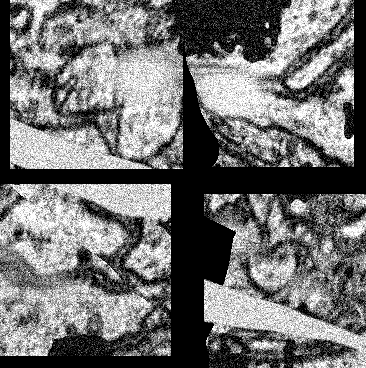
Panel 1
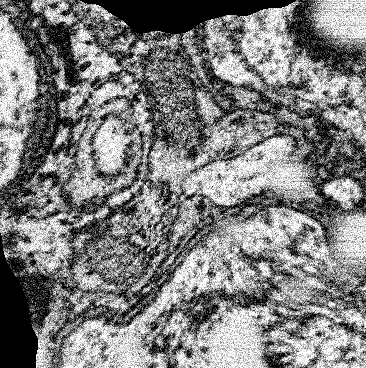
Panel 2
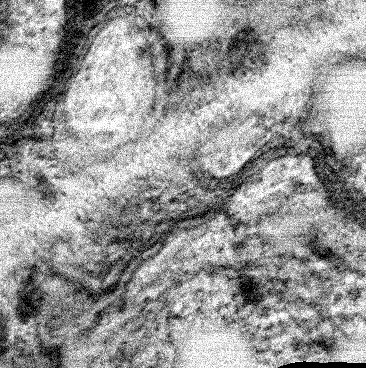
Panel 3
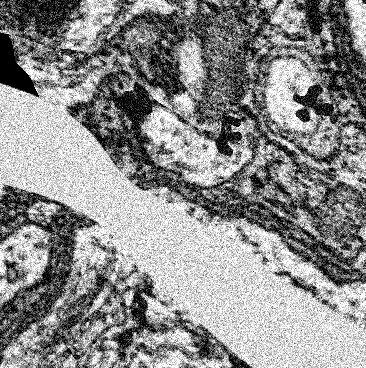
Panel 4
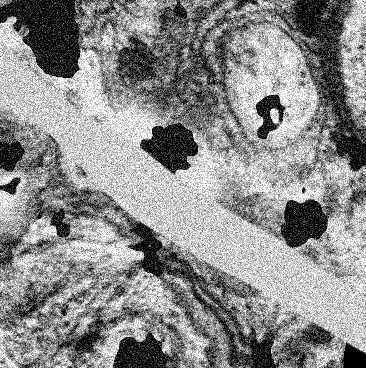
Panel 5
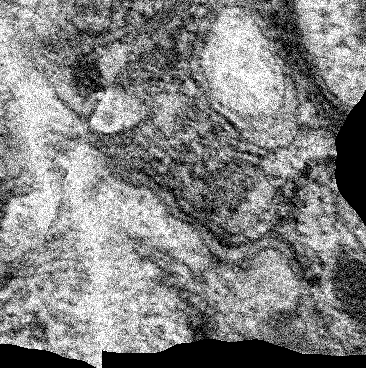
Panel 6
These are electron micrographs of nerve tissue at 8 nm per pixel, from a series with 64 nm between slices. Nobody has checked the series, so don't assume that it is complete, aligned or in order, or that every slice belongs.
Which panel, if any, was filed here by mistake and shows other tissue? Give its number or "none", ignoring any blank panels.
1

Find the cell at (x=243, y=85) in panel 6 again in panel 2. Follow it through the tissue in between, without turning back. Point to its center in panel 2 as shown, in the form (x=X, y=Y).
(x=111, y=145)

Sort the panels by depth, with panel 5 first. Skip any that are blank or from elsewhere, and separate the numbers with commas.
5, 3, 6, 4, 2

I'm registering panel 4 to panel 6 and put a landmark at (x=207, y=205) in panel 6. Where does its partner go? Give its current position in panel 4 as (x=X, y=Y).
(x=317, y=243)

